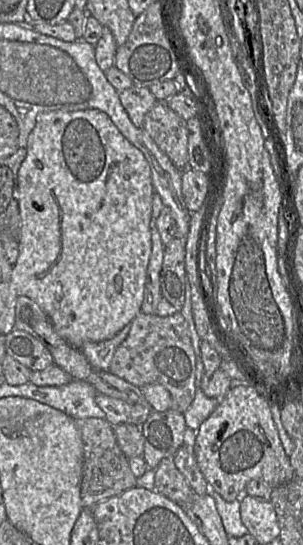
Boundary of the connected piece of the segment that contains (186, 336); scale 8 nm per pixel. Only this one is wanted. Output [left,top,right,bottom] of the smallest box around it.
[108,311,196,413]

